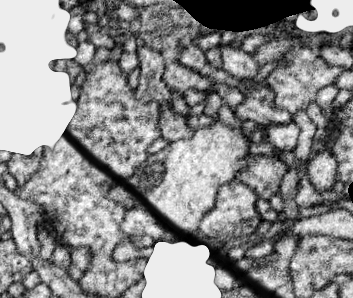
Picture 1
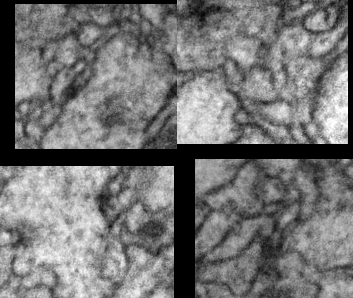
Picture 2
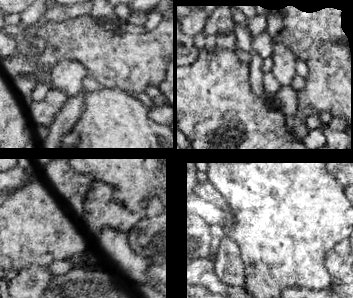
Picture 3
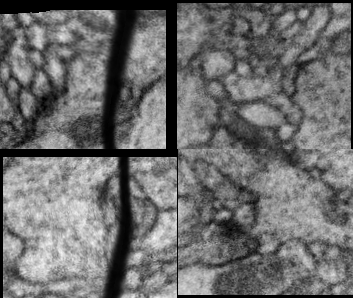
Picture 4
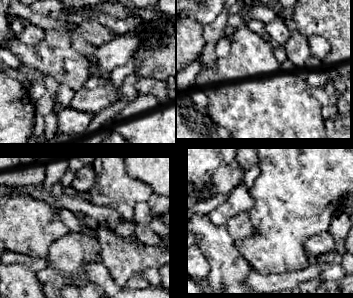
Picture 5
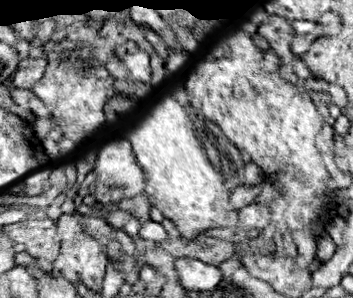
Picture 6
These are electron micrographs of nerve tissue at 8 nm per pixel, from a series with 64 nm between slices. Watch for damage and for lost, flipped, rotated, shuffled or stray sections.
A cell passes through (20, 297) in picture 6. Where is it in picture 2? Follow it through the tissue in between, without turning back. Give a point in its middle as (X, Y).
(338, 291)

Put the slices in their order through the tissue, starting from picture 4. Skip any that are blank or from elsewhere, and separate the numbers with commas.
4, 3, 2, 5, 1, 6

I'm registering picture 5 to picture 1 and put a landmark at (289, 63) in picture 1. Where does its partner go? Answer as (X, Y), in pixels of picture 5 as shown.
(75, 46)

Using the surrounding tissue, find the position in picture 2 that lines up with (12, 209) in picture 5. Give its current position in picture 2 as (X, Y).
(348, 222)

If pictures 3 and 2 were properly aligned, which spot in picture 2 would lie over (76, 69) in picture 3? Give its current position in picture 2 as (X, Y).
(241, 51)

